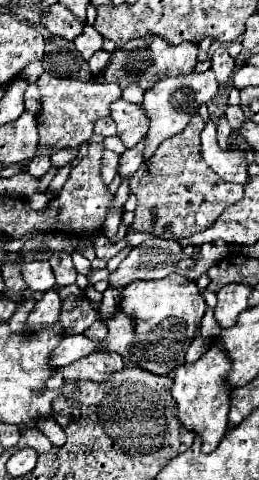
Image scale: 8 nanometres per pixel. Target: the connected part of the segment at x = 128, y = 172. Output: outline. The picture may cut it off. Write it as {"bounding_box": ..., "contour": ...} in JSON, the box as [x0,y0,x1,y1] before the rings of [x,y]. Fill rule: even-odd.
{"bounding_box":[119,138,145,178],"contour":[[[145,138],[139,142],[139,144],[135,144],[135,148],[129,148],[129,150],[125,150],[125,154],[121,156],[121,166],[119,166],[119,174],[121,174],[121,178],[127,178],[127,176],[133,176],[135,174],[135,170],[141,166],[141,162],[143,162],[143,150],[145,150]]]}

